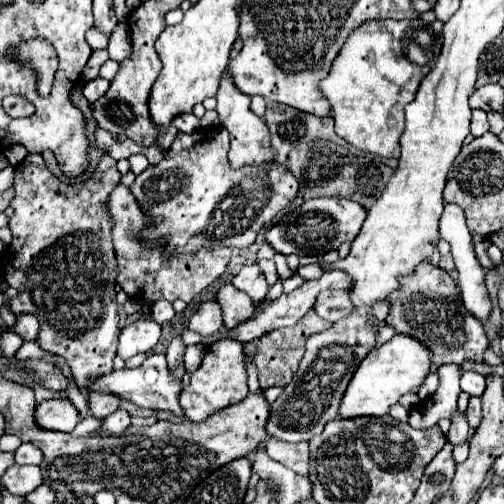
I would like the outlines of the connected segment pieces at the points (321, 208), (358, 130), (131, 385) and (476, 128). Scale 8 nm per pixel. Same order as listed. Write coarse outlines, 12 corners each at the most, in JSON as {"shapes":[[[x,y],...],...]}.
{"shapes":[[[340,197],[304,201],[266,233],[282,255],[354,241],[366,209]],[[409,20],[360,25],[322,93],[336,133],[400,157],[404,107],[424,77]],[[164,355],[114,369],[92,383],[138,407],[186,419],[182,383]],[[472,111],[472,135],[480,137],[488,131],[486,111]]]}

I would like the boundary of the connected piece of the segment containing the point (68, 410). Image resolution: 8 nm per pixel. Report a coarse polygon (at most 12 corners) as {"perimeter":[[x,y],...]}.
{"perimeter":[[50,399],[36,407],[36,423],[70,433],[80,415],[70,399]]}

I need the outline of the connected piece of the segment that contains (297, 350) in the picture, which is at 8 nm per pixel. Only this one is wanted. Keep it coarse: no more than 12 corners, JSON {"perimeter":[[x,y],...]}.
{"perimeter":[[310,309],[300,323],[244,345],[260,389],[286,387],[306,339],[332,327]]}

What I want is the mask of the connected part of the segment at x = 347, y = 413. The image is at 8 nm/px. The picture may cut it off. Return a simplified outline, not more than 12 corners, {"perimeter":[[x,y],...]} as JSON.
{"perimeter":[[394,335],[358,365],[340,419],[382,417],[418,391],[432,353]]}

